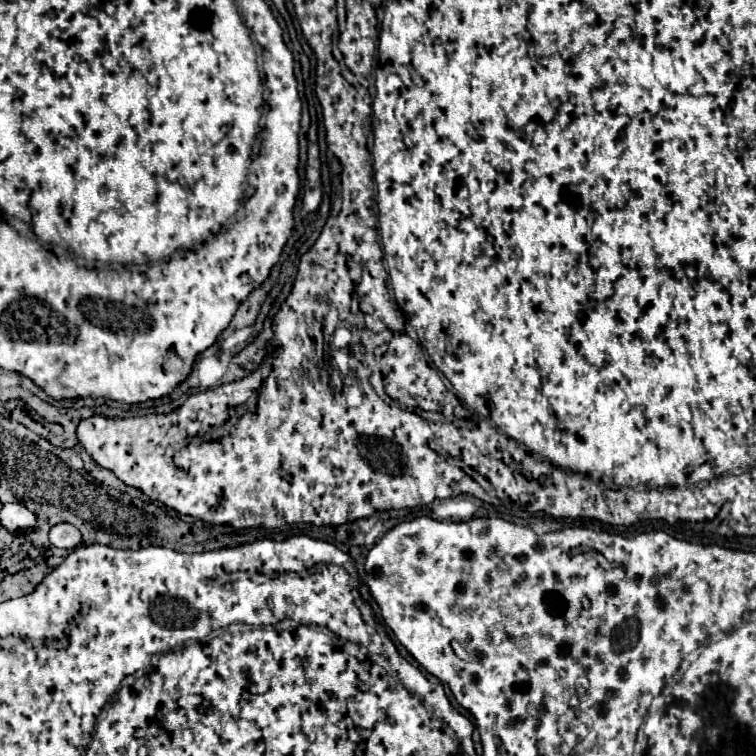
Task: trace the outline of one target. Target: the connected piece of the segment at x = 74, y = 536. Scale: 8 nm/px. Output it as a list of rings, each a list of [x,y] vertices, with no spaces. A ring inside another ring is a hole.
[[[58,523],[50,529],[50,543],[60,549],[74,549],[80,543],[80,531],[72,523]]]

